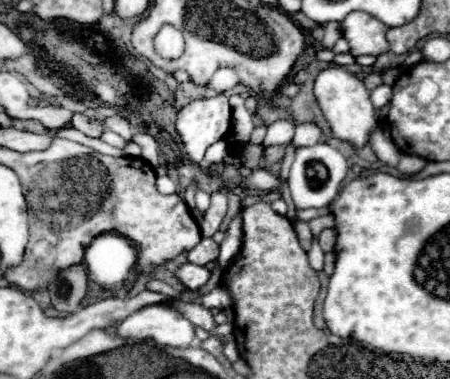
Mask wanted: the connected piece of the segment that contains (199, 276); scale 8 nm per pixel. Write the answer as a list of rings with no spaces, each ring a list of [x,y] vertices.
[[[184,263],[184,265],[180,265],[178,269],[176,269],[176,279],[186,287],[186,289],[198,289],[198,287],[202,287],[206,281],[208,281],[208,277],[210,277],[210,271],[206,269],[206,267],[198,267],[198,265],[194,265],[194,263]]]

